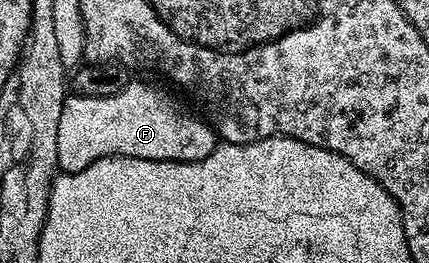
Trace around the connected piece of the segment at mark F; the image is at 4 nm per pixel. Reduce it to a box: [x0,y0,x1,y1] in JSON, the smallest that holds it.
[57,82,217,175]

